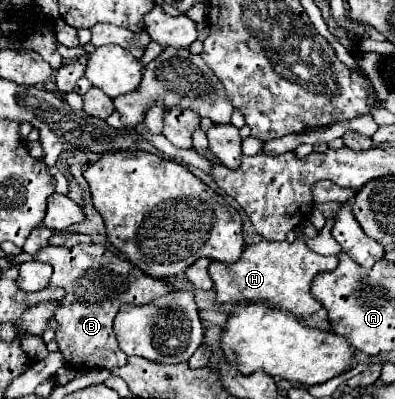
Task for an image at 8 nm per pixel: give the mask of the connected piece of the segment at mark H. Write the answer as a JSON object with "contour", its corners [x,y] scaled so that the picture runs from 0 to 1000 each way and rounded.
{"contour":[[[661,602],[656,612],[625,617],[610,647],[595,662],[534,657],[529,687],[539,697],[549,727],[549,757],[676,757],[706,777],[737,782],[747,792],[787,792],[813,777],[813,757],[787,742],[787,707],[813,682],[838,682],[853,672],[853,642],[813,642],[777,622],[767,602],[747,602],[732,612]]]}

